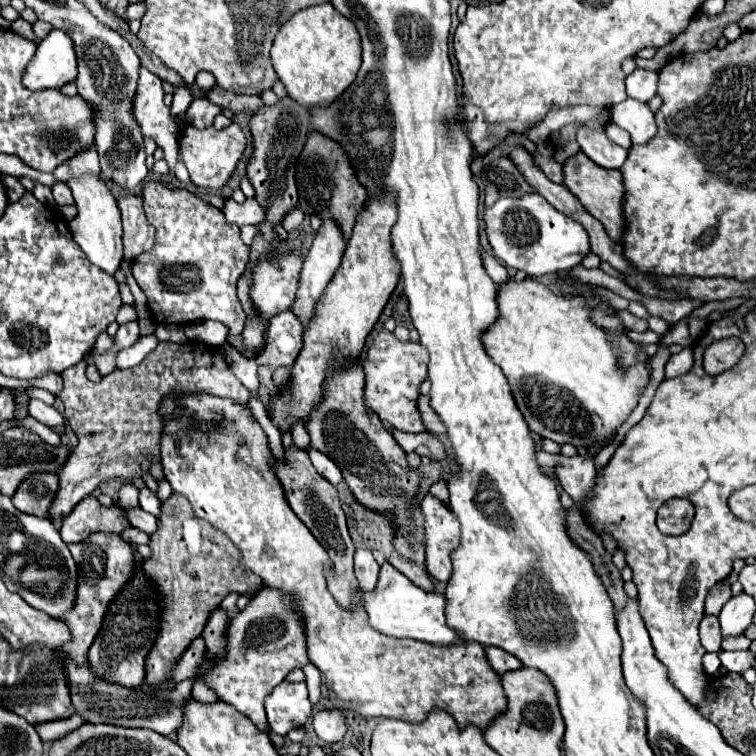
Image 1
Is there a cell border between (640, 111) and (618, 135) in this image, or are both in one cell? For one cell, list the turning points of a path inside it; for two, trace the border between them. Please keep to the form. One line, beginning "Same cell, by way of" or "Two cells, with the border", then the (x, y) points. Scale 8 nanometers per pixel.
Two cells, with the border (612, 121), (615, 124), (617, 124), (617, 126), (624, 128), (631, 135), (632, 144)

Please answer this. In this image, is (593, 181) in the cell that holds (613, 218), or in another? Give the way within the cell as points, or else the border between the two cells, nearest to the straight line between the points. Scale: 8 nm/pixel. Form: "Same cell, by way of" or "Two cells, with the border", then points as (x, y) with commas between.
Same cell, by way of (607, 199)

